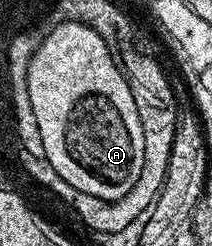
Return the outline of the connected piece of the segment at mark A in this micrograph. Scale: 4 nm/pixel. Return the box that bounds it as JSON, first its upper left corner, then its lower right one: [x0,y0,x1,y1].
[28,20,144,200]

